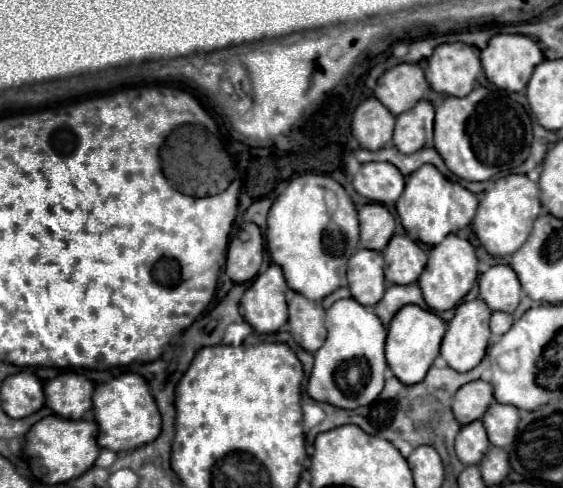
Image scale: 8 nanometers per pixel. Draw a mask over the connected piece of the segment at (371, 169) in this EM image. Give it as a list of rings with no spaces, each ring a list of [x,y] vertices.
[[[364,163],[352,185],[370,201],[394,205],[404,189],[404,177],[392,163]]]

